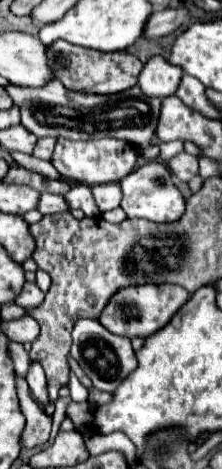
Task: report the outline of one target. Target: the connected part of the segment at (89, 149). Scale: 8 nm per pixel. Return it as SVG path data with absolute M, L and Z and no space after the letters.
M58 139L50 163L62 177L68 177L68 179L86 181L86 183L120 181L132 171L132 167L138 161L136 151L126 151L126 147L128 147L128 143L120 141L120 139L98 139L98 141L94 141L94 139L92 141Z

